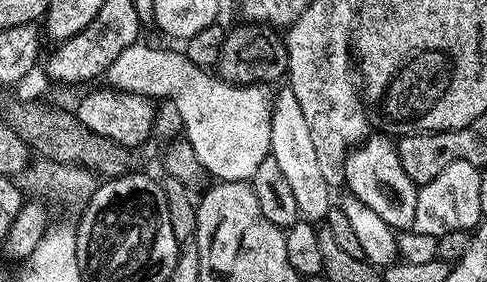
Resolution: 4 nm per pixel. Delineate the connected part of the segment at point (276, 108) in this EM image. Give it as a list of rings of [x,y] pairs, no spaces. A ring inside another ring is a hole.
[[[289,85],[283,86],[282,89],[283,91],[279,95],[275,94],[272,99],[270,154],[276,157],[284,177],[288,177],[288,186],[292,188],[292,197],[296,197],[299,216],[306,221],[322,221],[332,209],[330,203],[332,187],[326,182],[324,174],[320,173],[315,147],[311,142],[311,133],[295,94]]]

